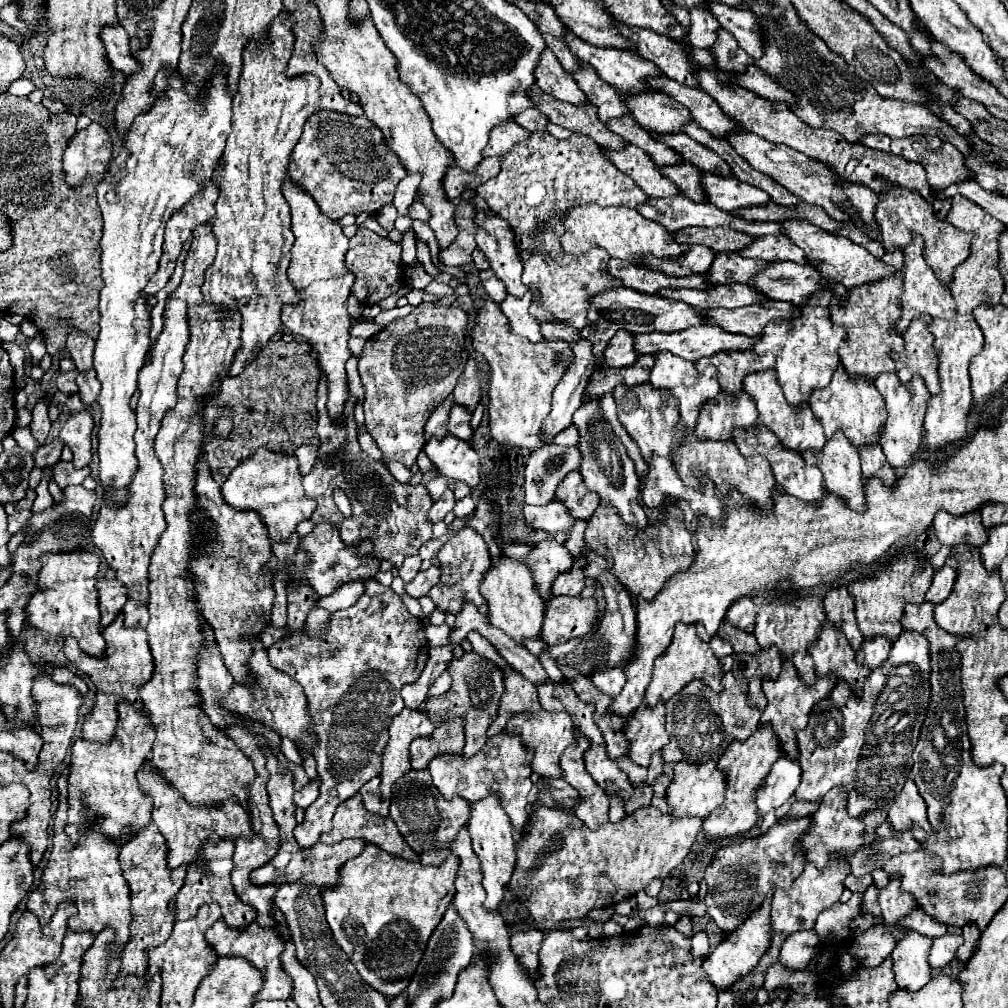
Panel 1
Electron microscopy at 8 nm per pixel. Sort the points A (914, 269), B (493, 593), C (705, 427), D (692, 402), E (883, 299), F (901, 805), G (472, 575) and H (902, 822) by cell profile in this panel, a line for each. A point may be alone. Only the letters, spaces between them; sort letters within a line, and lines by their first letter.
A
B
C
D
E
F H
G

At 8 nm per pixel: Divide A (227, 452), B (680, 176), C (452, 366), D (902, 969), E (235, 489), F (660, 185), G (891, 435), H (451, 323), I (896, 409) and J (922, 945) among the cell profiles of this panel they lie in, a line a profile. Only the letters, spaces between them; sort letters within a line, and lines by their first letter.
A
B
C H
D J
E
F
G I

